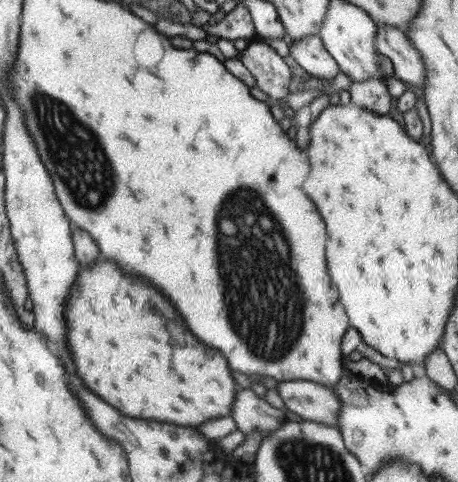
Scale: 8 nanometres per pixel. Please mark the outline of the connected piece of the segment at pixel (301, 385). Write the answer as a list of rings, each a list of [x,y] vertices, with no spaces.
[[[277,381],[276,389],[285,407],[296,413],[302,421],[316,422],[339,430],[340,401],[333,387],[312,381]]]

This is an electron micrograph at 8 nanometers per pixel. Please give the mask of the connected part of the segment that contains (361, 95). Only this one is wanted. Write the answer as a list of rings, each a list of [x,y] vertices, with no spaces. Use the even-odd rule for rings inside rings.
[[[382,78],[353,82],[349,87],[351,101],[362,109],[388,115],[392,96]]]

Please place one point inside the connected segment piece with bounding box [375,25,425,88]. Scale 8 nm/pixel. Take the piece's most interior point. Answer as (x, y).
(408, 65)

